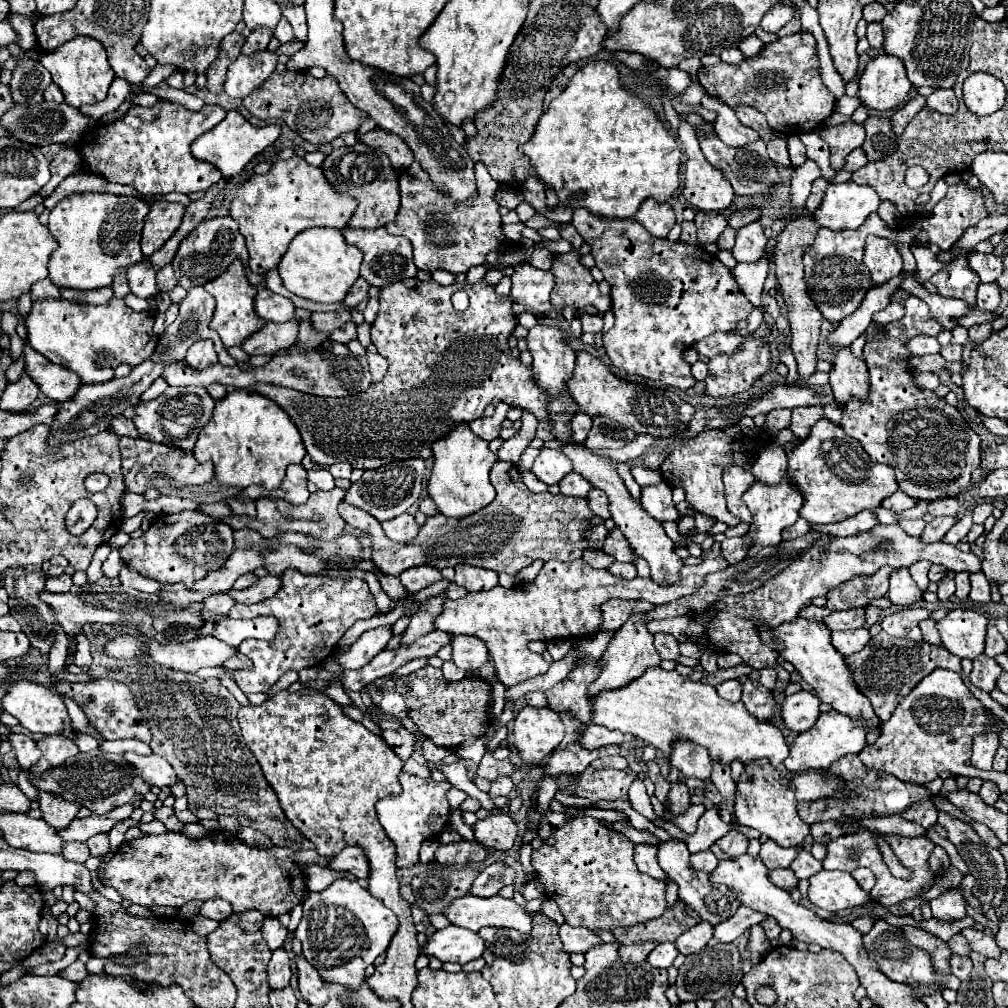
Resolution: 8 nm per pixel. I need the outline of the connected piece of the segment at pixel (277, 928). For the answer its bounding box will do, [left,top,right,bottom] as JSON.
[263,918,287,950]

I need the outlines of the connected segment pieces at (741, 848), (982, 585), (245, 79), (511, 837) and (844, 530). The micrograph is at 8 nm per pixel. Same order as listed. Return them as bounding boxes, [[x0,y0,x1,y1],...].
[[715,830,749,856],[969,572,991,602],[225,50,277,98],[473,814,517,850],[821,510,877,536]]

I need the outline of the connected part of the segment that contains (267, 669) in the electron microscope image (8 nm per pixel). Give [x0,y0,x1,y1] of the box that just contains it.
[229,570,377,694]

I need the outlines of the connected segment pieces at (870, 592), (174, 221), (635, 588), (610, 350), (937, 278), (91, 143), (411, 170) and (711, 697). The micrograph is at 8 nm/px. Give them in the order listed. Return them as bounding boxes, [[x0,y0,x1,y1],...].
[[827,566,889,610],[141,202,185,256],[435,542,727,686],[571,208,753,388],[931,256,979,306],[77,100,227,196],[387,162,507,274],[545,656,789,776]]

